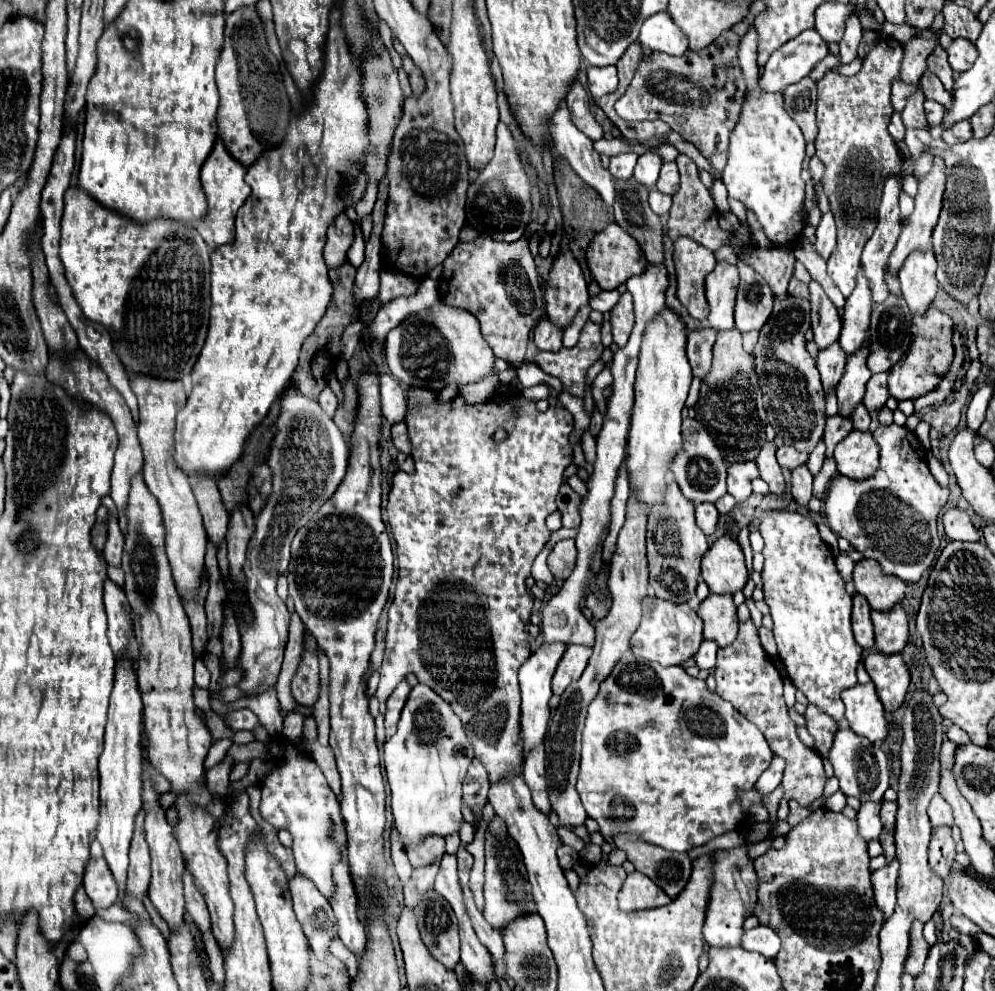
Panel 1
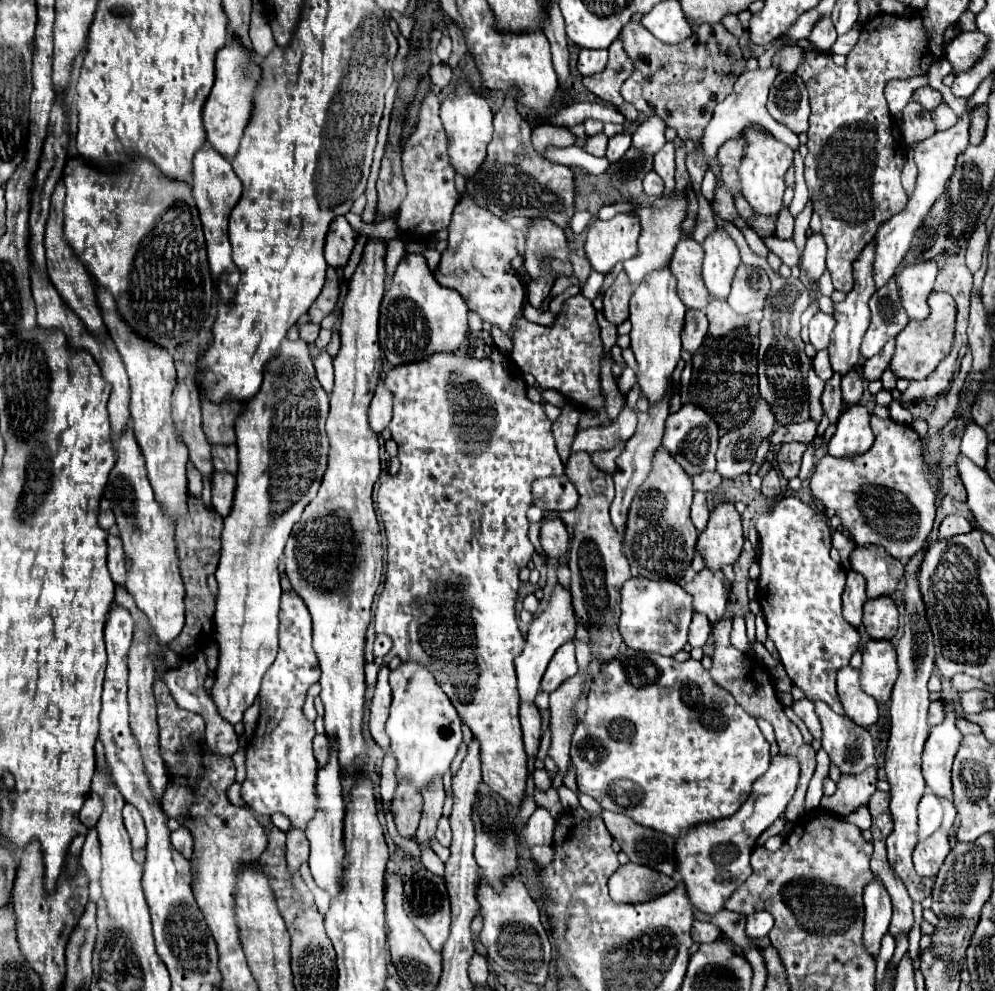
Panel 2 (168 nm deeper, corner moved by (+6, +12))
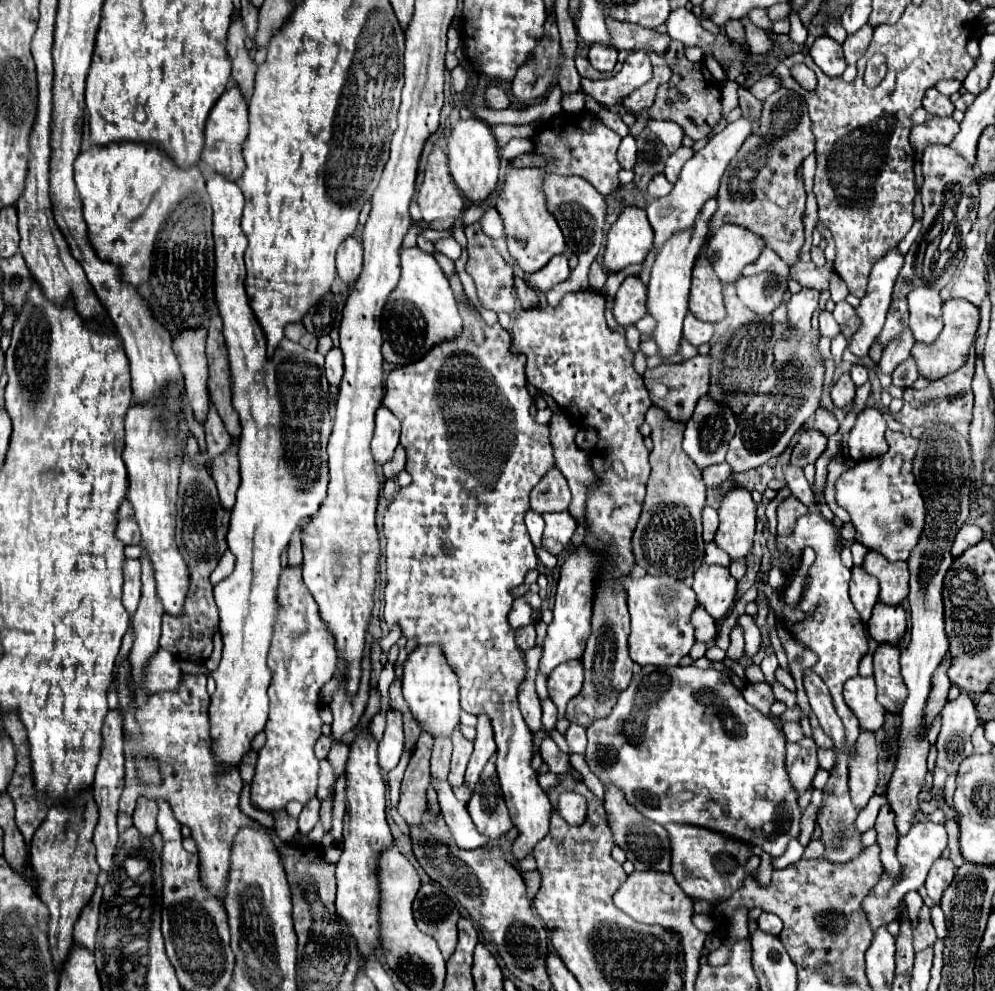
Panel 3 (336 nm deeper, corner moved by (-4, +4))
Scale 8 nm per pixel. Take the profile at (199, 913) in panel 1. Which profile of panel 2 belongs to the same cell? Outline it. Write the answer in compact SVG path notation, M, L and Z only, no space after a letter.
M180 826L176 832L172 832L170 840L172 840L172 846L184 858L188 858L188 860L192 858L192 854L194 854L194 838L192 838L192 834L190 834L190 830L186 826Z

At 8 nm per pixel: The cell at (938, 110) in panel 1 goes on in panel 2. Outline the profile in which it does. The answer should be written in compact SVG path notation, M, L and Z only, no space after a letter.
M924 86L924 88L918 88L914 90L914 96L912 96L914 102L922 104L926 110L934 110L940 102L942 102L942 94L930 86Z

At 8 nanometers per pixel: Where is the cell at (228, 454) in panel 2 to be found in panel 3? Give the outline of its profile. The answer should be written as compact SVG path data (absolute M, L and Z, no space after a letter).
M210 402L208 418L204 422L204 432L206 432L206 446L208 446L210 458L216 458L218 454L222 454L232 444L232 436L226 432L224 422L222 422L222 418L220 418L220 414L212 402Z

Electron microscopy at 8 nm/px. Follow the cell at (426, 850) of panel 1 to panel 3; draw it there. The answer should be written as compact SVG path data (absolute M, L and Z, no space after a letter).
M422 732L412 752L410 764L404 772L398 800L398 812L410 826L420 824L424 816L426 788L430 786L430 752L432 752L432 736Z

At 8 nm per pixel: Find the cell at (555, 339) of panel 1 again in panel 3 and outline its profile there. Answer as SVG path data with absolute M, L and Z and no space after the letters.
M558 254L556 258L552 258L552 262L548 262L548 266L540 268L538 272L530 274L530 282L534 286L538 286L542 292L546 292L550 286L558 284L558 282L564 282L570 274L570 268L568 268L568 258L566 254Z

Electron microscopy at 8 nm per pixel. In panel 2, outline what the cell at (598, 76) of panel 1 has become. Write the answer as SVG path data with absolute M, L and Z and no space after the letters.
M580 50L578 58L578 70L582 76L598 74L606 68L608 62L608 50Z

